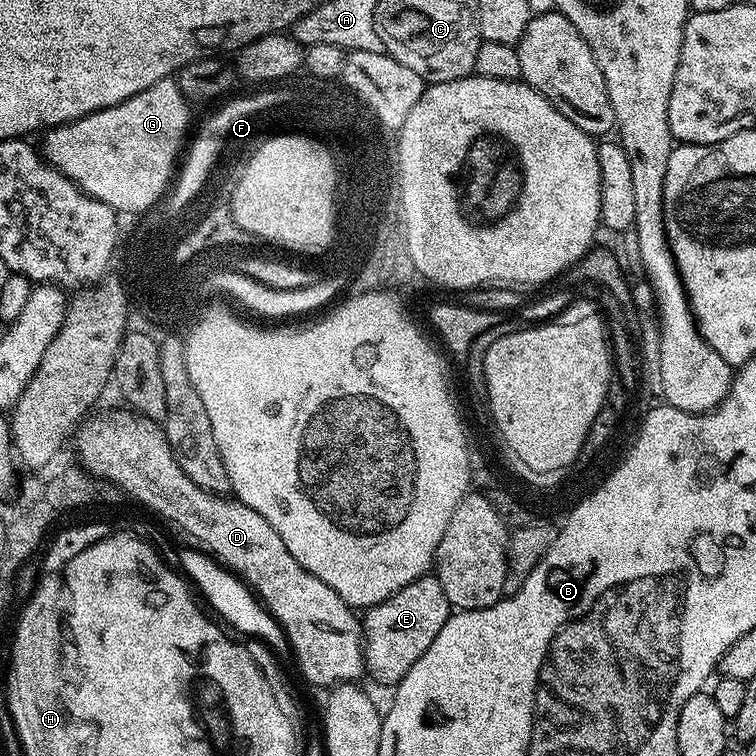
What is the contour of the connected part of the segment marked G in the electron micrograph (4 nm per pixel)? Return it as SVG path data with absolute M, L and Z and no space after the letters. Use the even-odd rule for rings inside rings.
M175 79L159 80L154 82L154 86L134 94L134 98L126 98L126 102L118 106L98 110L69 124L61 124L59 128L47 129L42 136L42 155L63 176L73 180L86 195L98 198L98 202L106 202L106 206L115 208L117 213L144 214L164 195L161 191L164 180L177 167L176 155L188 132L188 108L190 102L182 94Z

